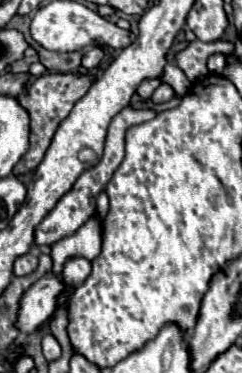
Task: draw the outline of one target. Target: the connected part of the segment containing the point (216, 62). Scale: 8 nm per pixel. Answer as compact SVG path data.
M212 55L212 57L208 59L208 71L210 71L210 73L222 75L224 67L226 67L226 57L224 57L224 55Z

